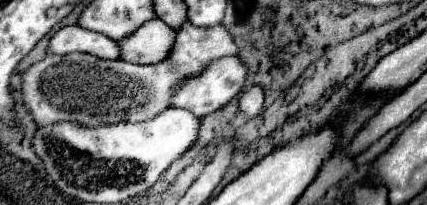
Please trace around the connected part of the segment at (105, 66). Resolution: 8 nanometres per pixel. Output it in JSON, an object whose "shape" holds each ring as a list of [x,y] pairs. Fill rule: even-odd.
{"shape":[[[188,21],[176,29],[170,57],[158,65],[132,65],[126,61],[104,61],[92,55],[48,55],[22,75],[22,99],[34,121],[50,125],[56,121],[76,121],[82,125],[104,125],[120,119],[144,121],[168,107],[170,87],[182,77],[198,75],[214,59],[236,55],[238,49],[230,33],[222,27],[194,27]]]}

